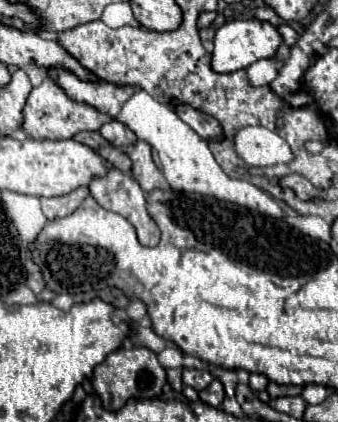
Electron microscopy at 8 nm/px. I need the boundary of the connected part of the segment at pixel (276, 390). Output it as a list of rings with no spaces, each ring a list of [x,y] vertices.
[[[269,383],[267,393],[271,395],[271,399],[275,397],[293,397],[293,395],[301,395],[303,387],[297,385],[277,385],[277,383]]]

